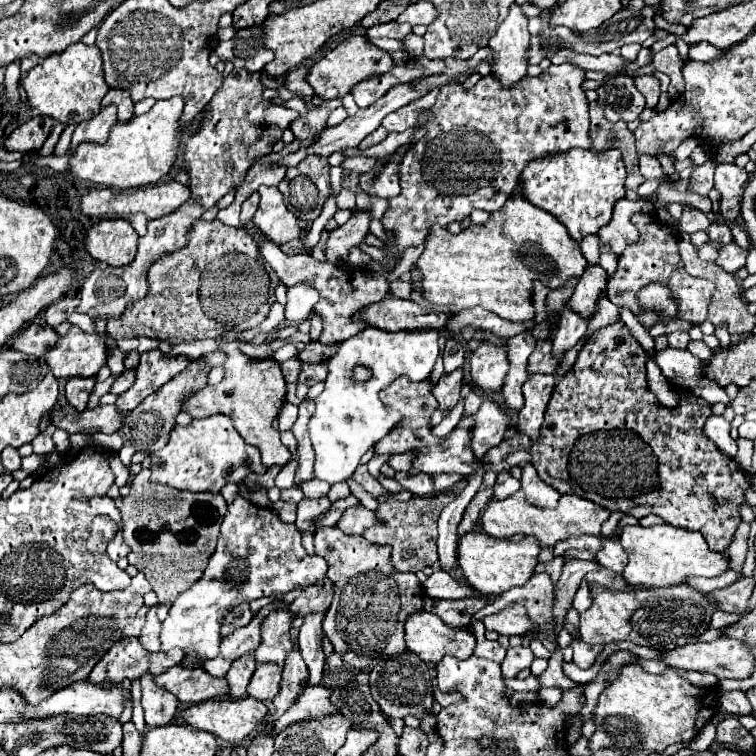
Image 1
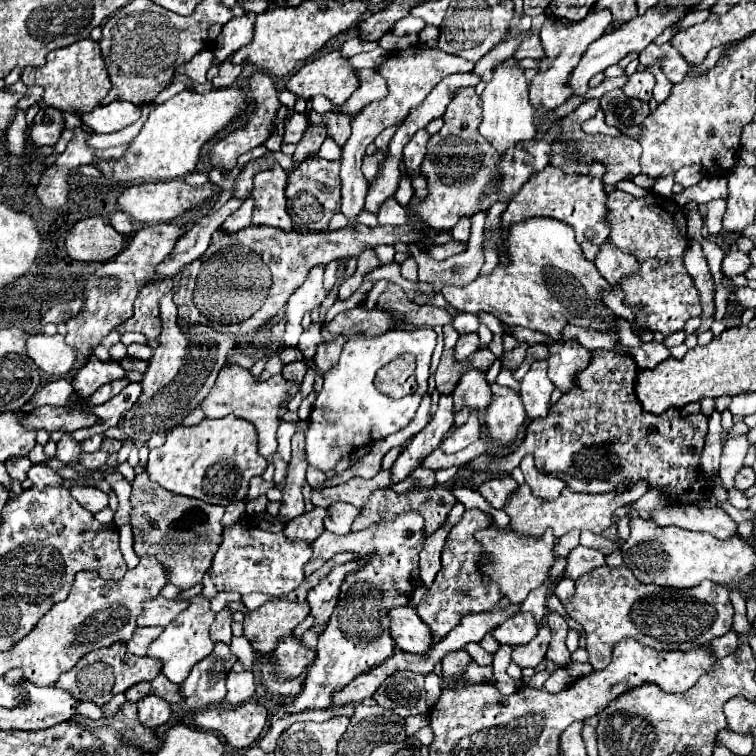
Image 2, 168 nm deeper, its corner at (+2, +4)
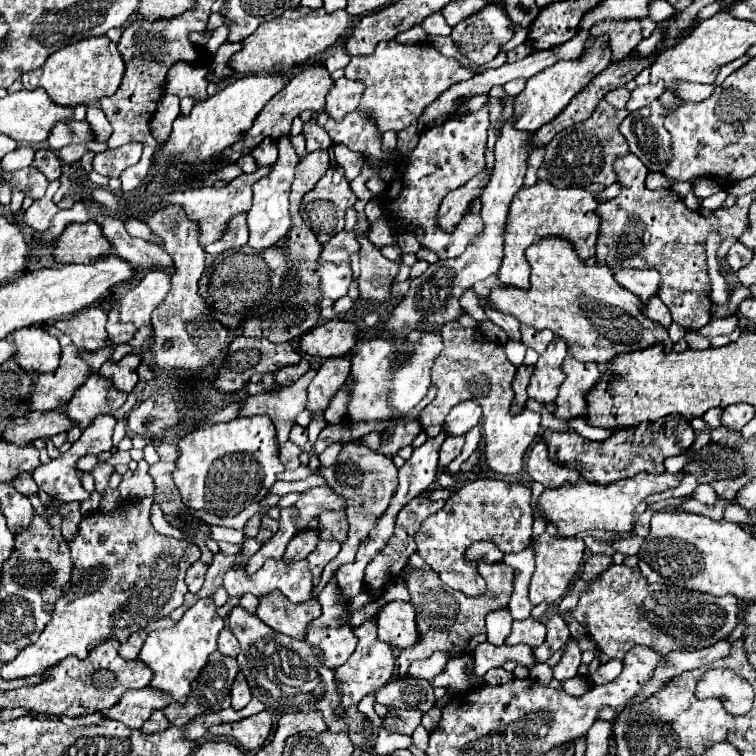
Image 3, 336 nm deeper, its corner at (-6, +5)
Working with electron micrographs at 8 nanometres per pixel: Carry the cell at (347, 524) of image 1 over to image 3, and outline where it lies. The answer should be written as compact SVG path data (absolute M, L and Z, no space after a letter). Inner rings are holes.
M330 510L320 514L320 538L328 540L334 538L338 542L344 542L348 536L348 516L344 510Z

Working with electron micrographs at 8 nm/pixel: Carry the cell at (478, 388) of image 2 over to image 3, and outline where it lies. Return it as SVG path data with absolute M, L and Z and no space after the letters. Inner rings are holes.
M468 400L468 402L460 402L456 404L450 414L446 416L446 434L450 436L462 436L466 434L472 426L476 426L480 422L482 410L480 404L476 400Z

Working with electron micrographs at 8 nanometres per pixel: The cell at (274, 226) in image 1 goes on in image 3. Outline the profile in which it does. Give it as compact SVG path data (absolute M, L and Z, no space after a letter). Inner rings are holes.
M282 136L278 140L278 160L276 164L272 166L272 172L264 178L260 178L252 190L254 190L254 202L252 202L252 208L248 212L248 228L250 228L250 240L248 244L252 248L268 248L276 242L280 242L288 230L290 230L290 200L288 200L288 194L290 194L290 186L292 186L292 178L294 178L294 168L298 164L298 156L290 144L290 138L288 136Z

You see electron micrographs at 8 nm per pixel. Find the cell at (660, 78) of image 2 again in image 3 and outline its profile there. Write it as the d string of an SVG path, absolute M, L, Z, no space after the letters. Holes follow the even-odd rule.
M678 81L673 93L683 100L704 100L712 94L714 86L710 84L695 84L694 82Z

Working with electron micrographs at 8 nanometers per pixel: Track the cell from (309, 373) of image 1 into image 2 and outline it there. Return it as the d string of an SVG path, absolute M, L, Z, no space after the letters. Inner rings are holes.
M294 361L294 363L282 367L282 377L286 381L298 381L298 383L302 383L304 373L306 373L306 363L304 361Z

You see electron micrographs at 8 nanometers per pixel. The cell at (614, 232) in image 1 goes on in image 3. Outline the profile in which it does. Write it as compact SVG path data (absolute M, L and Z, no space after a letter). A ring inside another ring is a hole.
M638 268L616 270L614 278L620 286L624 286L626 290L630 290L638 298L642 298L642 302L646 302L652 294L656 294L658 284L660 284L660 274L652 268L646 268L646 270L638 270Z

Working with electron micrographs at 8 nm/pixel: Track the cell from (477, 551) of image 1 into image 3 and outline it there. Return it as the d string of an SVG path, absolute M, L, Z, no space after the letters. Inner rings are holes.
M548 532L540 534L530 542L536 558L536 570L530 582L530 602L536 606L540 602L558 602L578 576L580 564L584 562L584 542L580 538L554 538Z

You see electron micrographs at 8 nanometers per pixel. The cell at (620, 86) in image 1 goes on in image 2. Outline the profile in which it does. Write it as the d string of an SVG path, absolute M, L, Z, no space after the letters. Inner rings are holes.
M622 89L606 93L600 99L600 105L602 105L602 111L606 113L606 123L616 127L622 135L628 135L634 139L640 135L640 125L650 113L646 101L626 99Z

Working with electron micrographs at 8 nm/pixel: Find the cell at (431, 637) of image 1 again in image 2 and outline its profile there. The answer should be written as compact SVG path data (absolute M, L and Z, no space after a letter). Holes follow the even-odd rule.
M394 607L388 611L390 635L398 649L406 653L426 653L432 647L428 625L416 615L414 607Z

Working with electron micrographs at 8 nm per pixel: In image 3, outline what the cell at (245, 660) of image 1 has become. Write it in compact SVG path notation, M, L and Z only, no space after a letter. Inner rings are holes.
M238 672L236 680L234 680L234 686L232 686L232 708L234 708L234 710L240 710L240 708L244 708L250 700L252 700L250 686L248 686L248 682L244 682L244 674Z

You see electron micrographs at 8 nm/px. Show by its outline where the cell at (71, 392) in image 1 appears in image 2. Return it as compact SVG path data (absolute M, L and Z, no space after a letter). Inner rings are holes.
M92 355L92 359L88 359L88 363L80 371L76 371L76 379L72 379L72 387L78 395L86 399L98 387L112 383L116 379L124 379L124 377L126 377L126 371L120 367L118 361L104 363Z

